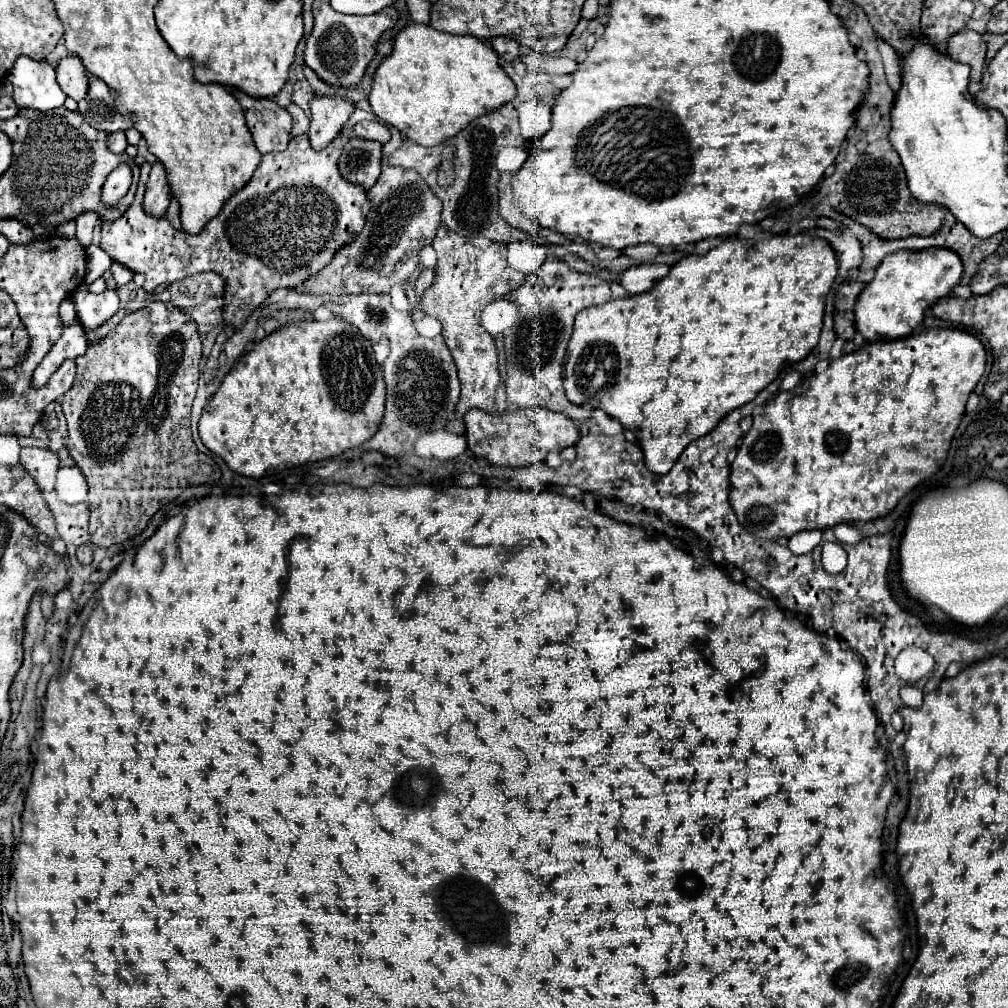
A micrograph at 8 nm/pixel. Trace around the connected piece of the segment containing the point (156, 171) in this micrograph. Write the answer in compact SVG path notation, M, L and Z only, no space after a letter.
M155 162L147 182L143 204L147 212L151 212L153 216L163 216L169 206L169 200L171 200L171 188L167 184L167 172L161 162Z

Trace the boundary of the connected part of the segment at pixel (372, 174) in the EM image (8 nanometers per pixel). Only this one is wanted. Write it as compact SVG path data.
M351 138L339 158L339 172L353 184L361 184L367 190L381 174L381 144L375 140Z

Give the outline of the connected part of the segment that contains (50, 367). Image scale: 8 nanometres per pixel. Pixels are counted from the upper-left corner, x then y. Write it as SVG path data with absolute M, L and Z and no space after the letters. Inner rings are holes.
M73 322L73 324L65 326L57 344L49 350L49 354L43 358L43 362L33 370L31 386L41 388L51 378L51 374L59 368L59 364L63 360L77 358L85 350L87 350L87 340L85 340L85 330L83 330L81 322Z

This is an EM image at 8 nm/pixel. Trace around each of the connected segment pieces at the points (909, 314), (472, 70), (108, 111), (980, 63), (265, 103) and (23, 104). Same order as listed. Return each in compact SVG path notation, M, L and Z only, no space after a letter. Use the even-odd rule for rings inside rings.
M947 248L897 250L885 256L875 278L863 288L855 304L857 332L869 340L899 340L909 336L921 322L931 304L949 296L963 276L963 262L957 252Z
M409 22L401 28L393 38L393 52L383 58L377 66L373 76L373 86L369 94L369 104L373 114L389 124L395 126L401 134L417 144L431 146L439 144L447 136L455 136L463 124L469 124L475 116L483 116L483 112L491 112L503 104L507 104L515 96L515 84L505 74L499 64L499 56L493 48L481 42L475 36L455 36L447 32L439 32L429 24Z
M91 76L87 98L79 102L79 112L83 114L87 124L105 132L133 128L133 116L117 112L115 94L109 90L109 86L103 80L95 76Z
M961 30L957 32L949 42L947 42L947 52L951 54L953 60L959 60L963 64L971 66L971 76L969 82L977 84L981 82L983 70L985 70L985 36L973 30Z
M231 88L231 92L243 106L257 150L261 154L285 150L291 138L291 114L273 98L253 98L237 88Z
M19 56L7 72L13 84L13 100L19 108L35 108L41 112L63 106L65 94L55 80L55 66L47 60Z

